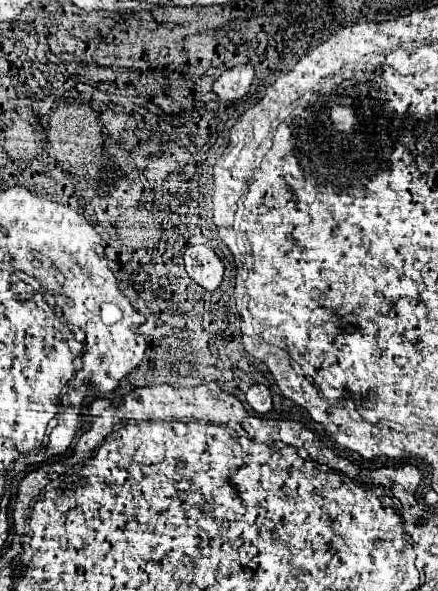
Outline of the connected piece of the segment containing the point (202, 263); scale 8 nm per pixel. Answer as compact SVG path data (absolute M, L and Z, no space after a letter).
M192 245L184 253L184 263L188 275L206 291L218 289L222 275L224 275L224 265L220 257L206 245Z

